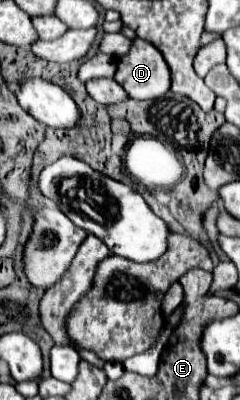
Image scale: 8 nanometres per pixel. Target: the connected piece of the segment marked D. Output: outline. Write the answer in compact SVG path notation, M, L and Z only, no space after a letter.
M134 38L130 50L116 58L114 80L134 100L152 100L170 90L168 64L150 42L140 38Z

